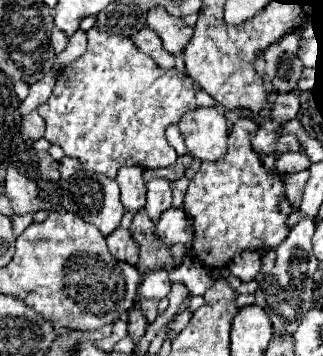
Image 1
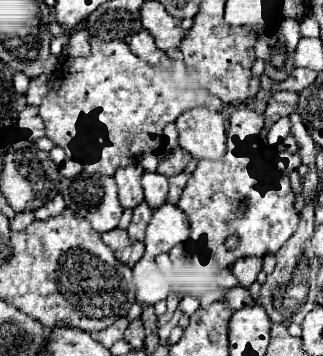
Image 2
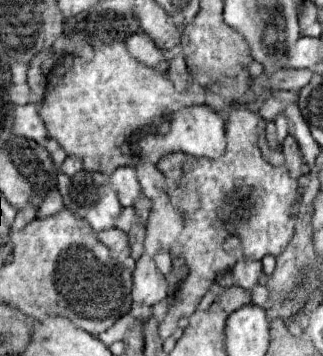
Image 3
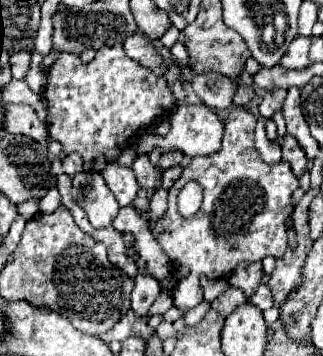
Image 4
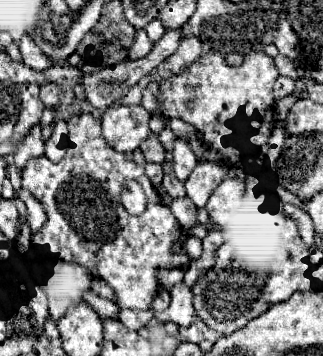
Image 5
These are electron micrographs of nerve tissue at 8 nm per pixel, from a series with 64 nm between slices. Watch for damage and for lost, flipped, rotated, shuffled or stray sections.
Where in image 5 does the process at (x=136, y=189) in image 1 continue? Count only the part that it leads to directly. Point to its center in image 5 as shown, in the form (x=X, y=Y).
(x=206, y=176)

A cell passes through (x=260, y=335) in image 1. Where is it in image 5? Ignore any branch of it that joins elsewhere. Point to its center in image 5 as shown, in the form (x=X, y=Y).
(x=80, y=329)

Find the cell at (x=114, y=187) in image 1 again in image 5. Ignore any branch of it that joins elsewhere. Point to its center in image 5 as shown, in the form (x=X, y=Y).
(x=223, y=206)

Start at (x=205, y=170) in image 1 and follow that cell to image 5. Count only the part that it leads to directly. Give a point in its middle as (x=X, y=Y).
(x=84, y=224)

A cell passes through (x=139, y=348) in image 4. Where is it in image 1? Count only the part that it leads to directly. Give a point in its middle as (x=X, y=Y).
(x=137, y=326)

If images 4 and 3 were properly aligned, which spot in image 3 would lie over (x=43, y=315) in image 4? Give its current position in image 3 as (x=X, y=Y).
(x=43, y=315)

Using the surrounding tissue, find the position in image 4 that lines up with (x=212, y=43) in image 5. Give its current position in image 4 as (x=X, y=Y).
(x=110, y=43)

